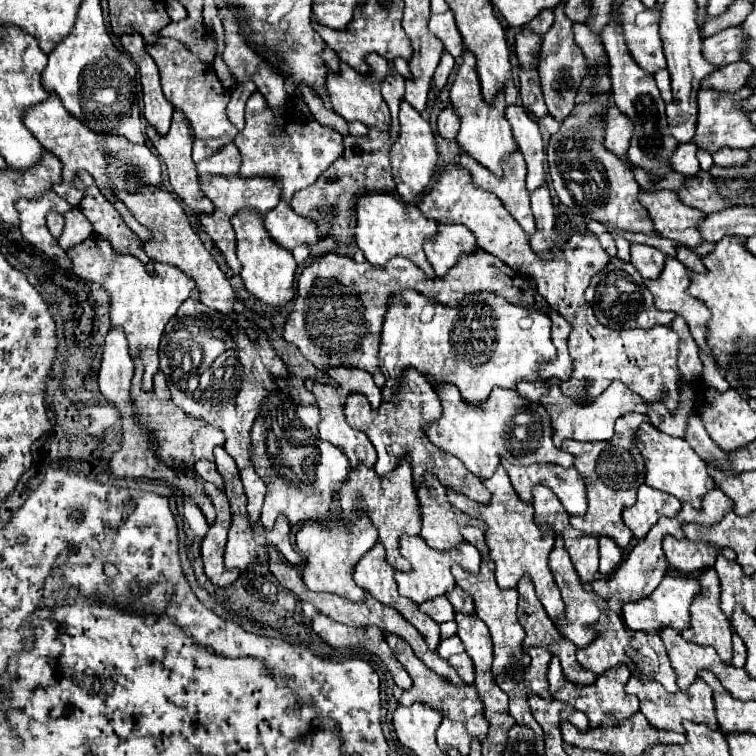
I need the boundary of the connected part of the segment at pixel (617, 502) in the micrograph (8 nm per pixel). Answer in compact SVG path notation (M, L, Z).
M626 413L626 417L620 417L616 421L616 431L610 441L596 441L596 443L582 443L566 439L562 443L564 451L570 451L574 455L574 467L580 471L584 483L586 483L586 499L588 509L582 517L570 517L570 523L582 531L582 533L596 533L596 535L608 535L612 537L622 549L628 547L632 539L632 531L622 521L622 509L634 505L636 491L644 483L644 461L638 453L632 433L636 427L644 421L638 413Z

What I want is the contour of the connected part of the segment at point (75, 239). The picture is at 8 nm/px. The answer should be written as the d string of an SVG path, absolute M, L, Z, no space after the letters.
M78 207L70 209L64 213L64 231L62 235L58 237L58 243L64 247L64 249L70 249L72 245L76 243L82 243L86 237L92 235L92 225L86 221L86 217L80 213Z

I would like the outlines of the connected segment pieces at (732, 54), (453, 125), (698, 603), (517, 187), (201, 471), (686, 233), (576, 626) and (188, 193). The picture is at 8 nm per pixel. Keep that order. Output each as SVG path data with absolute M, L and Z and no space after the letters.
M738 27L722 29L720 33L706 37L702 41L702 55L716 67L740 61L744 51L746 51L746 37L744 31Z
M446 107L440 115L438 115L438 133L444 137L444 139L456 139L458 135L458 129L460 129L460 117L456 115L454 107Z
M712 567L698 575L700 593L690 605L690 627L682 637L698 645L710 645L724 663L732 663L732 627L720 609L720 581Z
M460 149L460 157L458 163L466 169L470 169L474 185L496 193L504 207L508 209L508 213L518 221L518 225L532 235L536 231L536 223L534 223L534 215L530 211L530 197L528 197L528 189L524 185L526 179L526 165L524 165L524 157L520 151L514 151L504 163L502 163L502 177L496 177L494 173L490 173L488 169L484 169L484 165L478 165L478 161L474 161L466 151Z
M200 459L200 461L194 465L194 471L196 471L204 481L210 481L210 483L214 483L214 485L224 485L224 479L222 479L222 475L218 473L216 465L214 465L212 461L208 461L208 459Z
M640 191L638 199L646 209L648 217L652 219L654 231L660 237L680 241L686 247L698 247L702 243L698 223L702 221L704 213L682 205L674 191L658 191L658 193Z
M556 535L556 543L554 543L554 549L552 549L552 553L550 553L548 567L550 567L552 575L554 575L554 581L556 581L558 589L560 589L560 593L562 593L562 601L564 601L564 605L566 605L564 617L556 621L560 633L562 633L566 639L570 639L576 647L586 647L586 645L590 645L590 641L594 641L594 637L598 635L598 633L592 629L592 625L594 625L594 623L598 621L598 617L600 617L598 603L604 603L604 601L602 601L596 593L590 593L590 591L582 589L580 577L578 577L578 573L574 571L574 565L572 565L572 561L570 561L566 549L564 549L564 541L562 541L560 535Z
M174 109L172 125L170 125L170 131L168 131L166 135L160 135L152 125L146 127L146 135L148 135L148 139L152 141L152 145L156 147L158 155L162 157L162 161L166 163L168 177L170 177L170 183L172 183L174 193L176 193L194 213L212 213L212 211L214 211L214 205L212 205L212 201L202 193L202 189L200 189L200 185L198 185L196 165L194 165L194 161L192 161L194 135L190 123L188 123L186 117L182 115L182 111L180 111L180 109Z

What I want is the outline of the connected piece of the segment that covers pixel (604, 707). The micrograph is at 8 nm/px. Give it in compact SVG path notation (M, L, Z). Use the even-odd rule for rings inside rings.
M552 657L550 671L548 671L548 681L550 681L550 693L552 693L552 697L558 699L558 701L568 703L568 705L572 705L572 707L576 707L580 711L584 711L588 715L588 719L590 719L590 727L600 725L602 717L606 717L606 715L612 715L618 721L624 721L624 719L628 719L630 715L634 715L640 709L638 707L638 697L636 695L626 695L626 691L624 691L624 685L626 685L628 679L630 679L630 669L624 663L618 665L618 667L614 667L614 669L610 669L610 671L606 671L606 673L602 673L602 675L598 675L592 685L570 683L564 677L564 673L562 673L558 657Z

